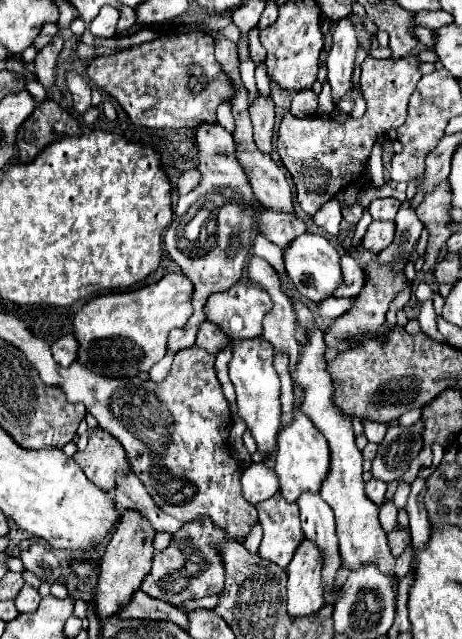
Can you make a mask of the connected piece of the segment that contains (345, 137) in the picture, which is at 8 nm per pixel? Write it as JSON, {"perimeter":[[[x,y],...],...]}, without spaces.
{"perimeter":[[[368,56],[362,62],[362,96],[368,106],[362,118],[348,116],[344,122],[338,122],[332,116],[310,114],[298,118],[292,112],[284,114],[278,126],[276,146],[282,164],[292,174],[300,208],[306,214],[314,214],[324,202],[334,198],[364,174],[378,134],[404,124],[408,98],[414,92],[418,80],[420,72],[418,60],[414,56],[404,56],[398,60],[376,60]]]}

